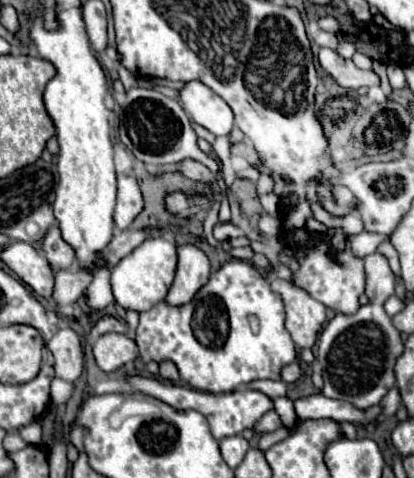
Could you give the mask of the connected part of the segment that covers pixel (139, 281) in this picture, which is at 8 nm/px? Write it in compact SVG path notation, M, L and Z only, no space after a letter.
M148 237L138 245L130 255L126 255L118 265L112 267L112 293L120 307L134 309L134 311L146 311L154 307L156 303L164 301L176 273L176 243L164 239L164 237Z

